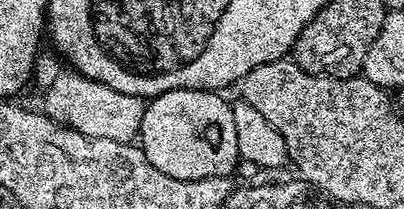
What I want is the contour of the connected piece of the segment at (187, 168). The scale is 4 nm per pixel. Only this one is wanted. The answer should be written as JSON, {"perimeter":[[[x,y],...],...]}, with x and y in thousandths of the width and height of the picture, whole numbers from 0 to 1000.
{"perimeter":[[[421,431],[371,474],[354,536],[349,627],[349,713],[369,785],[408,823],[408,842],[470,871],[579,837],[582,789],[594,789],[597,775],[587,708],[587,593],[577,593],[572,488],[552,474],[552,459],[530,431]]]}

